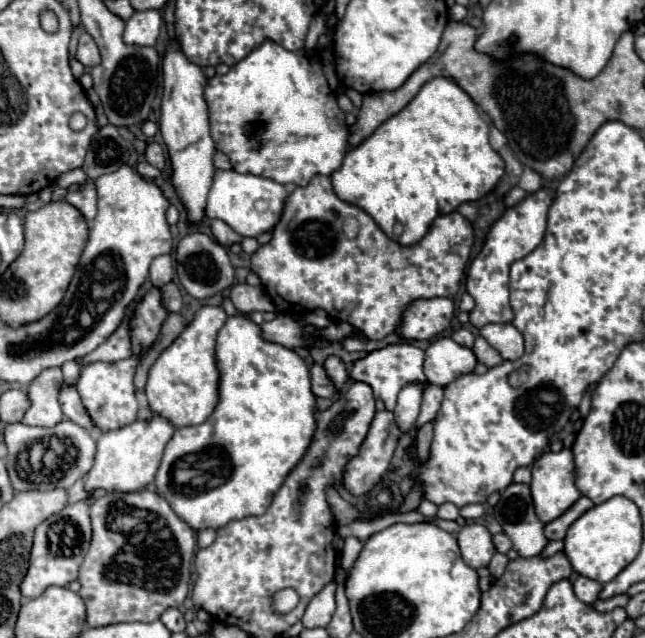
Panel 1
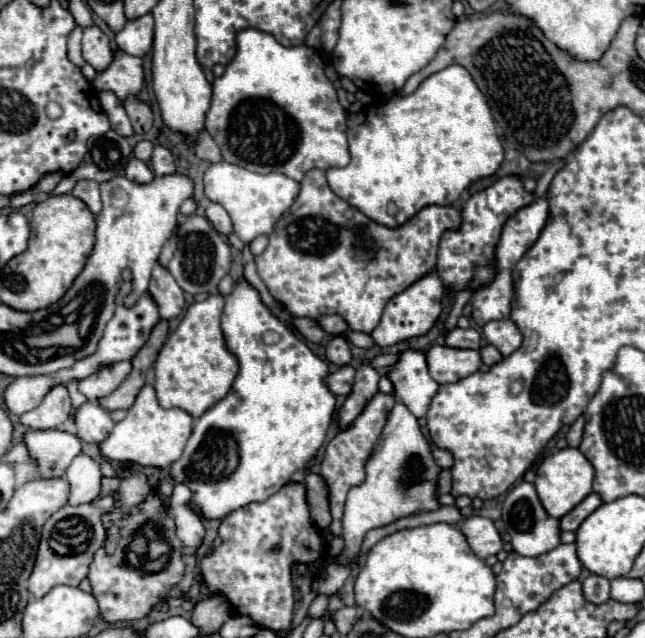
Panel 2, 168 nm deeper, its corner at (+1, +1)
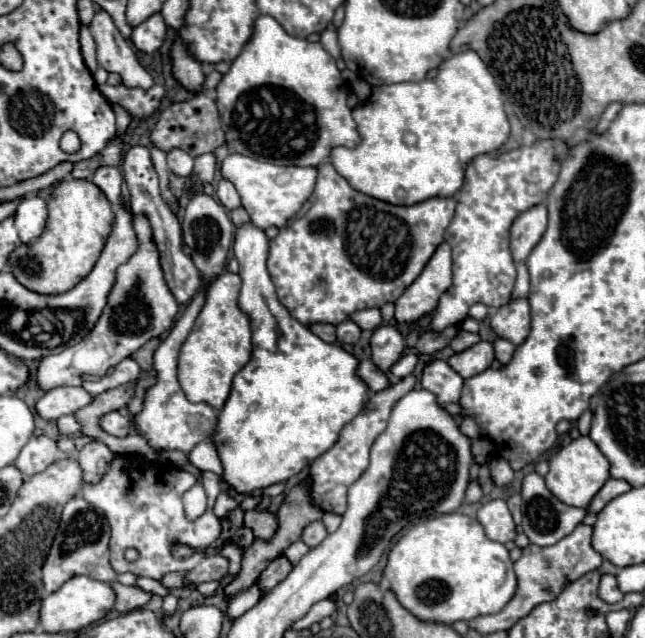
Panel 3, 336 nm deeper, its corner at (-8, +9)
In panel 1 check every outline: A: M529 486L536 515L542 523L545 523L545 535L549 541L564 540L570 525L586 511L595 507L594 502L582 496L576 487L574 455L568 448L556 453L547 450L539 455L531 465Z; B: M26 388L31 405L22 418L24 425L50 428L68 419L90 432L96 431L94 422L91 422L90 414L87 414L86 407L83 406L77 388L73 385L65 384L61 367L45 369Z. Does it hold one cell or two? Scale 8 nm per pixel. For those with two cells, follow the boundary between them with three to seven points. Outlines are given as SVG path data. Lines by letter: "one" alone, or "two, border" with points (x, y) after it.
A: two, border (582, 496), (562, 514), (545, 524)
B: two, border (65, 384), (58, 391), (58, 401), (65, 418)

